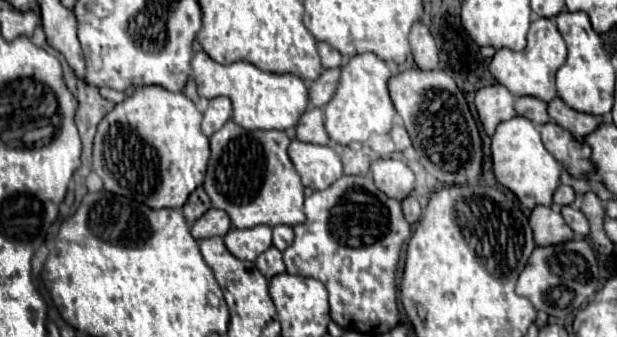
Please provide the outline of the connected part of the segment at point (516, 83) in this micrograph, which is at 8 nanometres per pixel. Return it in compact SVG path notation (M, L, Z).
M536 18L528 30L528 44L522 52L508 48L496 50L490 62L490 74L506 86L514 96L536 96L544 102L550 102L556 96L556 70L566 62L566 44L560 36L556 22L552 18Z

